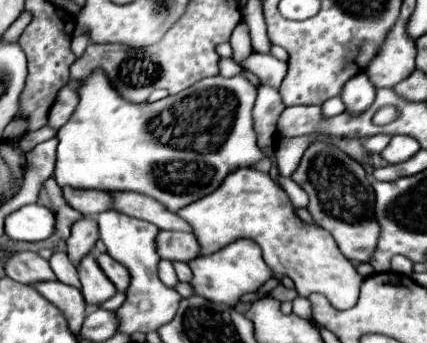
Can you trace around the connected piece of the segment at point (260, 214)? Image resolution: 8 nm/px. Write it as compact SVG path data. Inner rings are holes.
M252 167L238 169L224 179L216 193L186 205L178 215L190 223L196 239L200 241L200 257L212 255L230 241L246 237L262 247L264 261L272 269L274 277L278 281L282 277L290 277L302 297L322 293L336 309L350 309L360 297L360 285L364 279L356 267L340 253L333 237L322 227L307 224L307 234L302 234L306 223L298 219L284 189L276 187L266 173Z

